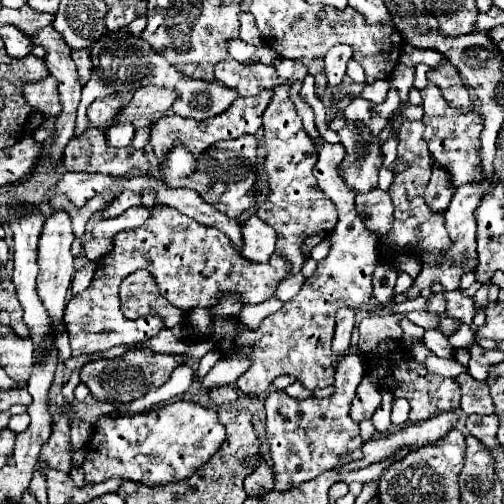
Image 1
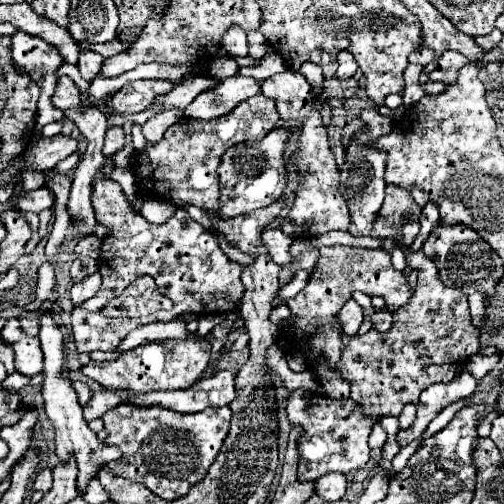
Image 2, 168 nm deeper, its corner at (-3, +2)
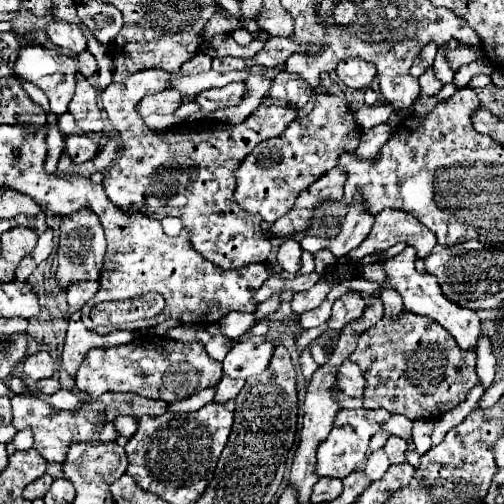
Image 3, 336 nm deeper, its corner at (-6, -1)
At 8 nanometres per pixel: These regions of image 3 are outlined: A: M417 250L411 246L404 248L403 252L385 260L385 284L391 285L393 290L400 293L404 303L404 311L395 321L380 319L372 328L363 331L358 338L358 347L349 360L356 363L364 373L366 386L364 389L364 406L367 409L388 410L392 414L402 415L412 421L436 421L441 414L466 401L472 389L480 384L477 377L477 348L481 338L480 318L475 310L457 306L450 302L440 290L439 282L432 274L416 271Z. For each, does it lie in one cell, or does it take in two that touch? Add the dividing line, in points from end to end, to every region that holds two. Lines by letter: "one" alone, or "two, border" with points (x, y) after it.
A: two, border (404, 311), (407, 310), (430, 317), (437, 321), (462, 349), (472, 349), (474, 351)

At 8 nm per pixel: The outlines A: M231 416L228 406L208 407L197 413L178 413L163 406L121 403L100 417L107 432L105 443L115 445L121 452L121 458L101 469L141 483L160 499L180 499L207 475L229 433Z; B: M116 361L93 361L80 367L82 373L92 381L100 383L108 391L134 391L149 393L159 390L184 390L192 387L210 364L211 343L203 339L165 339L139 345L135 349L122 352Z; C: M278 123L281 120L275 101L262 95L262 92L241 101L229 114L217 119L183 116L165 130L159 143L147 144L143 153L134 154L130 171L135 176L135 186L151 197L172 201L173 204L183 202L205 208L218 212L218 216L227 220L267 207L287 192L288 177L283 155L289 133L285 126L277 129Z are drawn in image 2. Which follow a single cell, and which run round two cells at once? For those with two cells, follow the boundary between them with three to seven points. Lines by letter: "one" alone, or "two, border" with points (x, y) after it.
A: one
B: one
C: two, border (275, 128), (261, 138), (233, 144), (221, 156), (216, 168), (219, 177), (218, 211)

